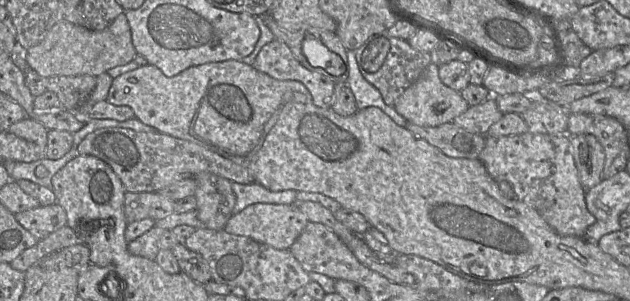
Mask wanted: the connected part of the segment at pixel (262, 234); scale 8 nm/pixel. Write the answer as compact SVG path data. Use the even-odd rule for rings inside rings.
M256 203L233 214L227 221L224 230L229 234L249 237L275 249L289 250L308 222L306 215L293 204Z

